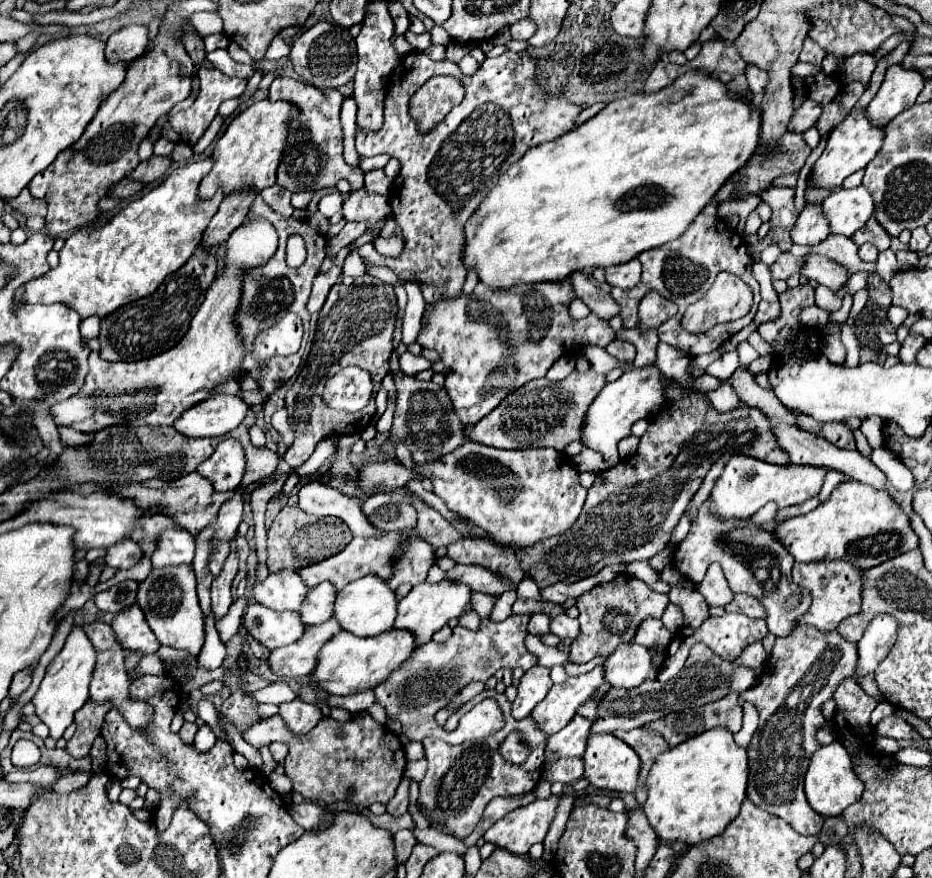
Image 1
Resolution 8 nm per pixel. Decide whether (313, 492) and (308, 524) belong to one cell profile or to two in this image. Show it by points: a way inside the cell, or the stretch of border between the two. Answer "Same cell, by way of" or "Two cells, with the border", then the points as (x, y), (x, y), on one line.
Two cells, with the border (298, 504), (308, 514), (319, 517), (335, 516), (342, 519), (349, 526), (354, 536)

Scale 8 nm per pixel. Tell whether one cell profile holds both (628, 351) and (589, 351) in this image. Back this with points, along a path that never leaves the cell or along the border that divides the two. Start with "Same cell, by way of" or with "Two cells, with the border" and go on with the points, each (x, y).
Two cells, with the border (605, 348), (605, 351), (607, 351), (609, 355), (615, 357), (615, 359), (618, 359), (619, 361), (625, 363), (633, 364)

